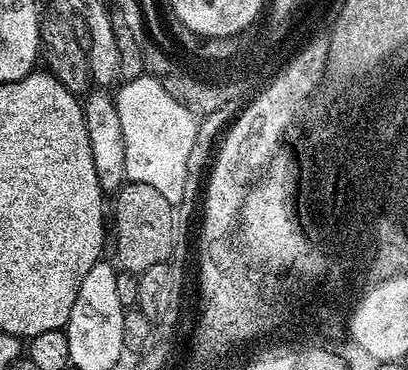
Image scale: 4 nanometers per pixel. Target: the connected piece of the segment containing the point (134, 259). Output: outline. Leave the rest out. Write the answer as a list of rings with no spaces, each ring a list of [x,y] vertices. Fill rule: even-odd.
[[[125,181],[115,193],[116,207],[111,207],[110,218],[116,221],[116,258],[114,262],[121,271],[129,274],[139,275],[154,264],[162,264],[169,261],[173,256],[172,249],[176,246],[176,230],[178,222],[174,217],[174,210],[168,207],[166,197],[162,196],[153,185]]]

